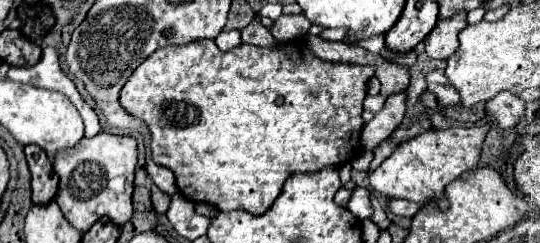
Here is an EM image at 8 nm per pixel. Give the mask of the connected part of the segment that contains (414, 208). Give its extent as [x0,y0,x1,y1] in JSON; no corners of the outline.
[388,200,420,218]

